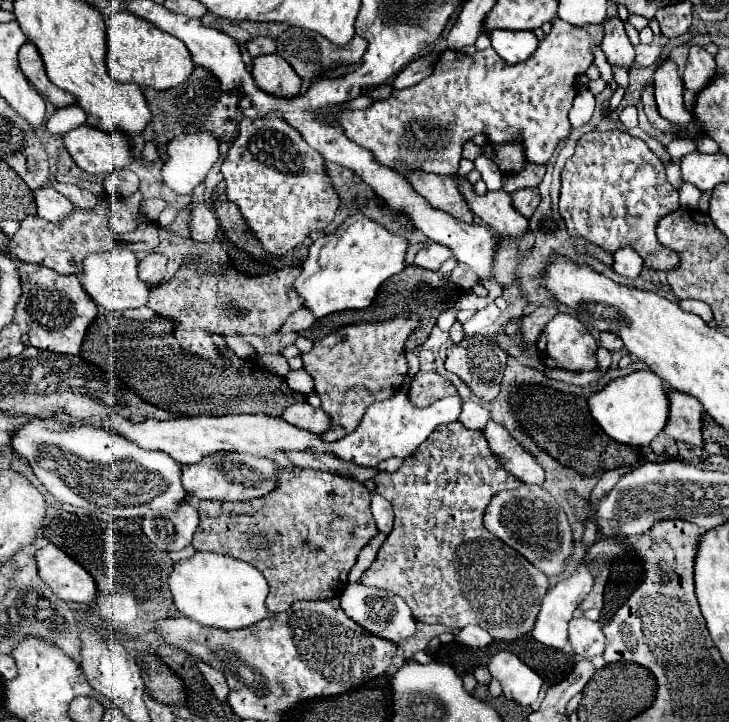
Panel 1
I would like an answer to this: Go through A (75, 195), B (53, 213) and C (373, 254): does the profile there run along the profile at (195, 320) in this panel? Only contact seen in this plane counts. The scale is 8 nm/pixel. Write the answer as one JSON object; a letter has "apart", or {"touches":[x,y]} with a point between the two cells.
{"A":"apart","B":"apart","C":{"touches":[295,290]}}

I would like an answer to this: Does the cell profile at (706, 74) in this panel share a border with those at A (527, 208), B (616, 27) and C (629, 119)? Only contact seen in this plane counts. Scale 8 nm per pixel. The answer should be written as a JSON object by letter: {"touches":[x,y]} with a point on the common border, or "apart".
{"A":"apart","B":"apart","C":"apart"}

